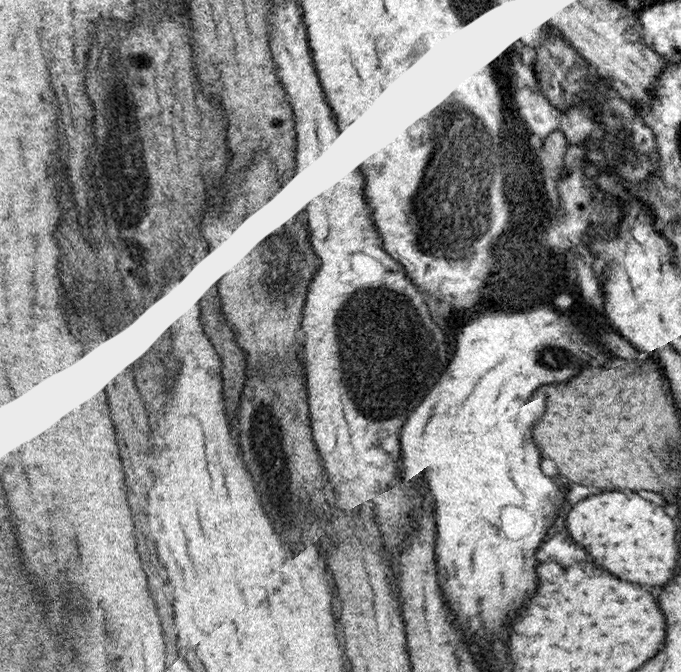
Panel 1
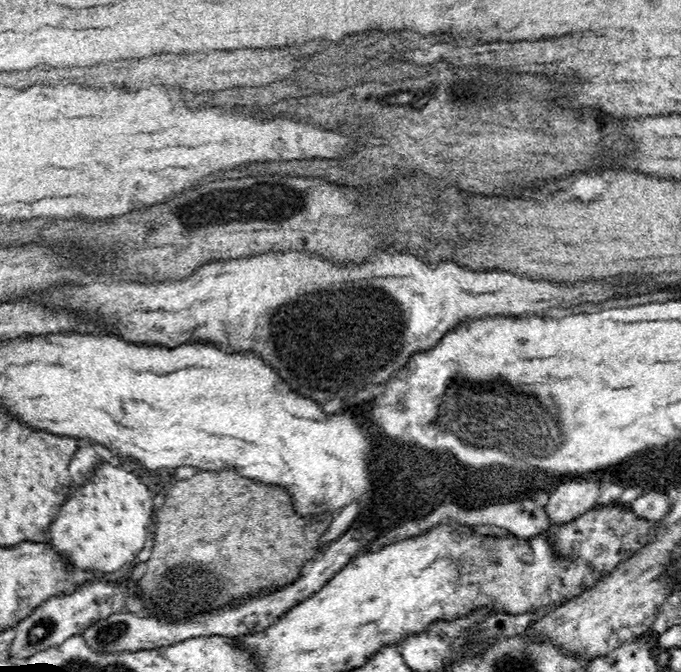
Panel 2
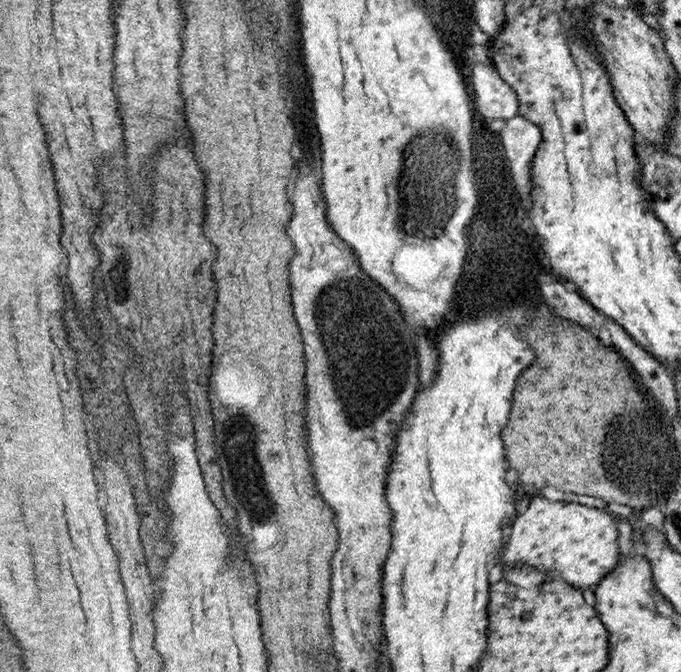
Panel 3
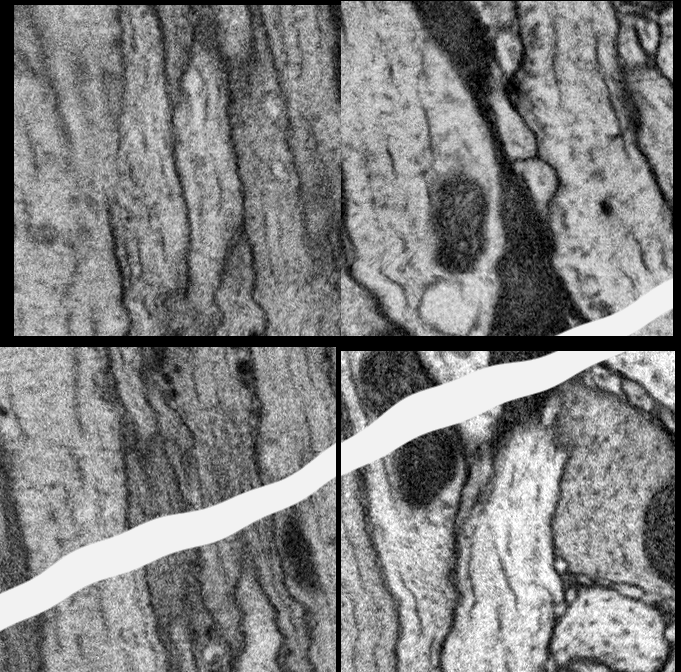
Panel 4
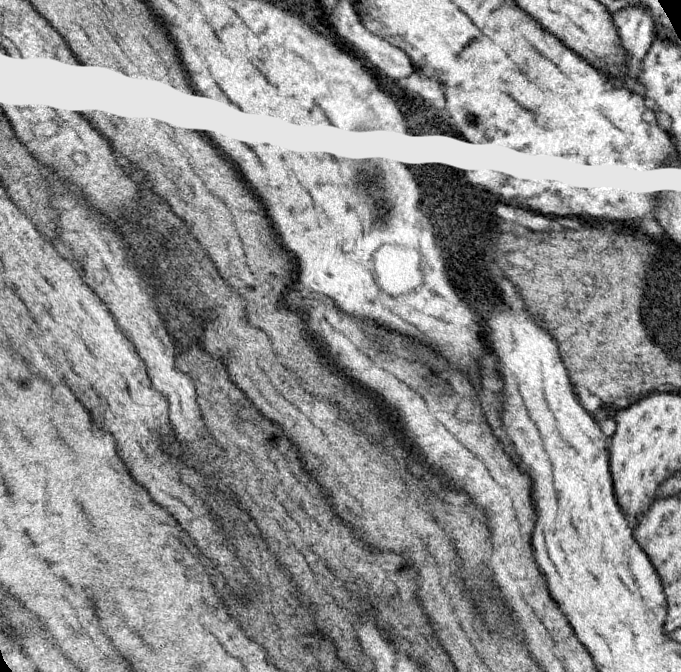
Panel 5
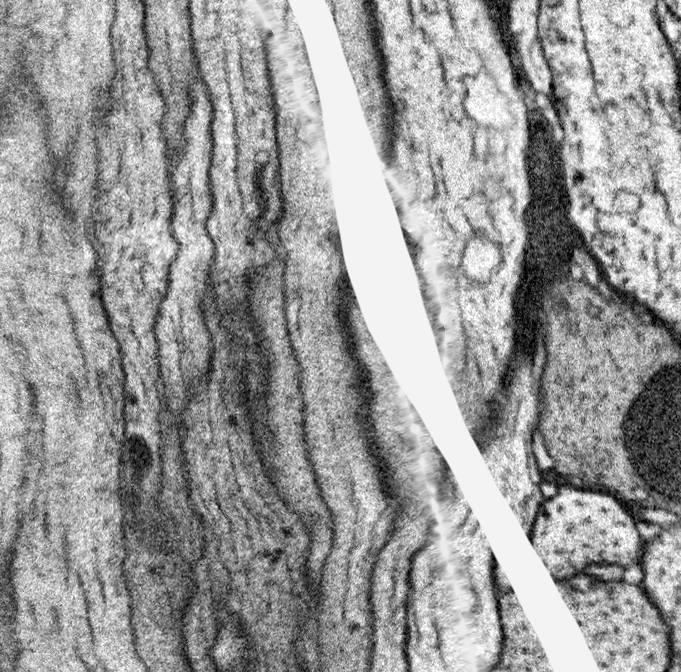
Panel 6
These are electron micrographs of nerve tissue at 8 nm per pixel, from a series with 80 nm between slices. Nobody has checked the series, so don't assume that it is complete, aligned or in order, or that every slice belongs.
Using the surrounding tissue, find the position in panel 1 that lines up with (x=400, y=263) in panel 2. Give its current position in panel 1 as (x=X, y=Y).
(x=311, y=293)

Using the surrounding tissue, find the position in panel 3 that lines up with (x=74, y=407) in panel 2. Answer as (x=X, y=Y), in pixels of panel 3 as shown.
(x=461, y=589)

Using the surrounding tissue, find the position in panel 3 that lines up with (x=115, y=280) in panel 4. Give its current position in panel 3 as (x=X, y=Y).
(x=48, y=212)

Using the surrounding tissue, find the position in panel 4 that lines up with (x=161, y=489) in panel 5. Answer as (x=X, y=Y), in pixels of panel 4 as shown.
(x=126, y=394)

